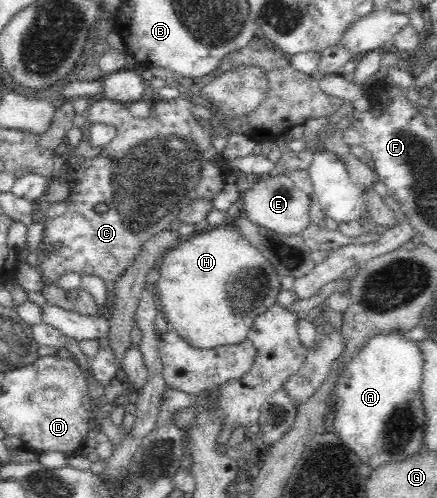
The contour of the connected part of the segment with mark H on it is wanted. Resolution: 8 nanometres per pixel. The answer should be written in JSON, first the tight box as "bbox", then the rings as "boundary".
{"bbox":[157,223,282,349],"boundary":[[[227,223],[178,241],[158,267],[157,287],[168,326],[201,349],[241,343],[253,319],[275,305],[281,289],[282,276],[237,228]]]}

